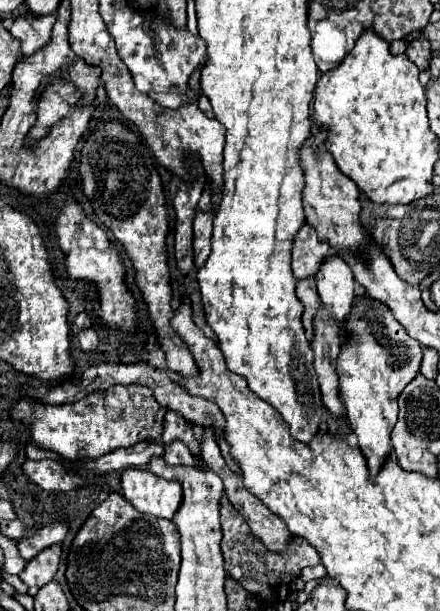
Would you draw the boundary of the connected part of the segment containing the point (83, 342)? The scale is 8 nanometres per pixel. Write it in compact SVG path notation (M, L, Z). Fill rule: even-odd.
M93 328L81 330L81 332L77 334L77 338L79 338L79 348L85 350L85 352L87 352L87 350L95 350L97 344L99 344L99 338L97 338L97 334L95 334Z

